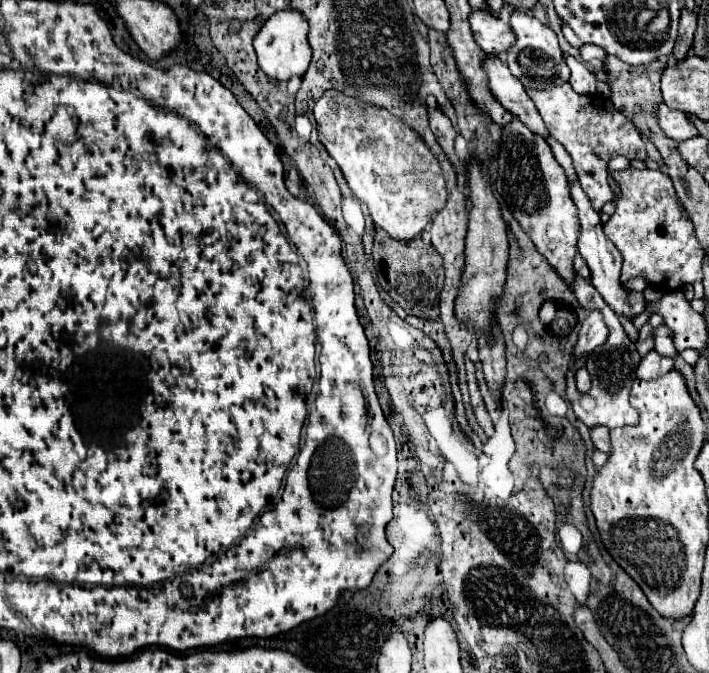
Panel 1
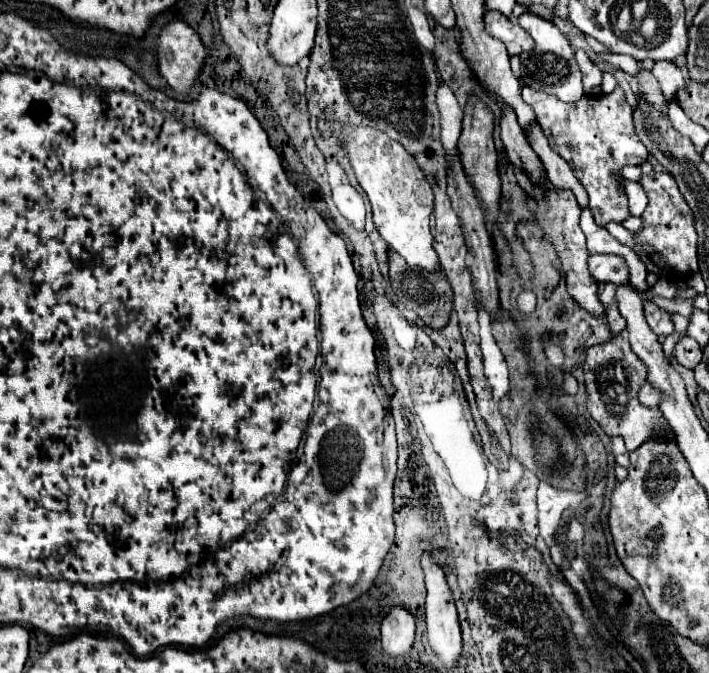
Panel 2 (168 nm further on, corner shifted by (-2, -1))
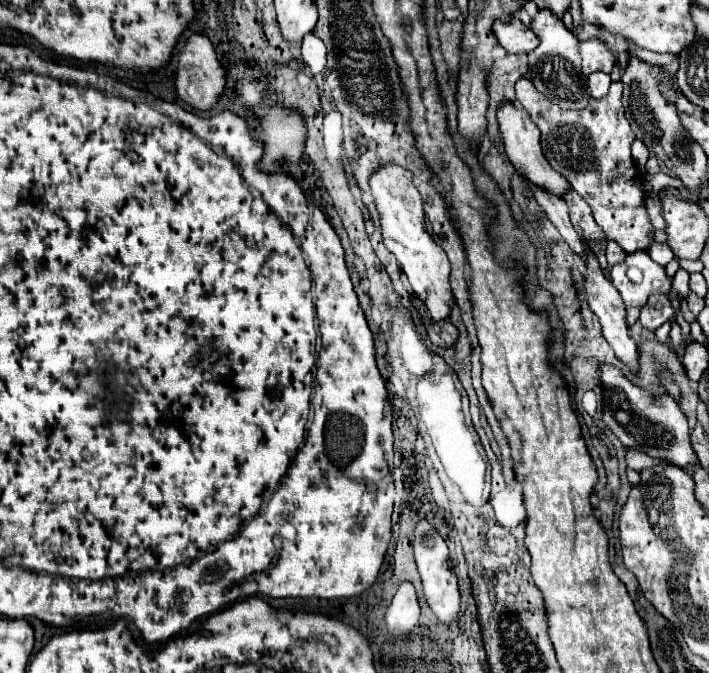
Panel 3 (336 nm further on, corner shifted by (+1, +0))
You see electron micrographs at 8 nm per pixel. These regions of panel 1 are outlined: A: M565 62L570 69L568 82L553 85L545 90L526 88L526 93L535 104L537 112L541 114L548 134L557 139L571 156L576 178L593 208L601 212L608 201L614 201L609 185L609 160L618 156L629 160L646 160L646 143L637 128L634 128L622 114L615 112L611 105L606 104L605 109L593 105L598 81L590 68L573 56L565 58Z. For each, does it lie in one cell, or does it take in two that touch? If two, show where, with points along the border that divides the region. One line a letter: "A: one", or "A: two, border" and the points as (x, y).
A: two, border (567, 82), (575, 91), (593, 97)

